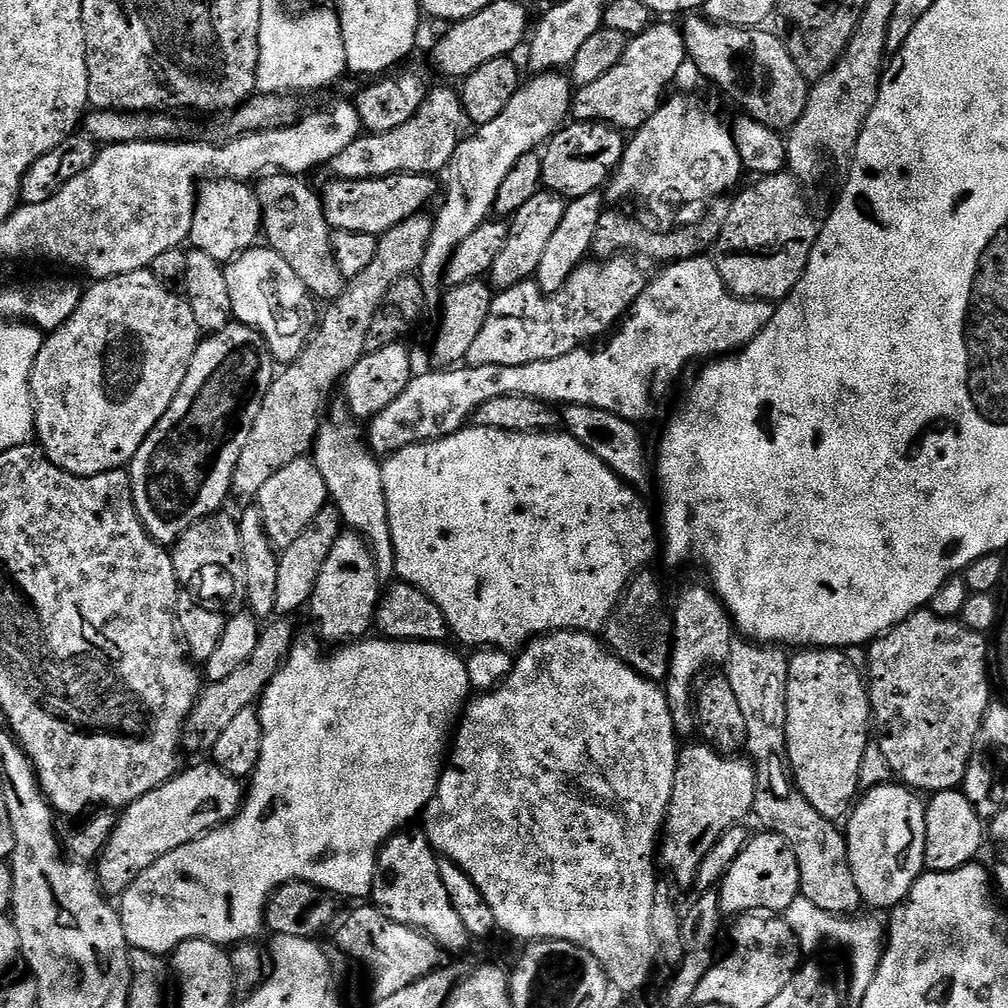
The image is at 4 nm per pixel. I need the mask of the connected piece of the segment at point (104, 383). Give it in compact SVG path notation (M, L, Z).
M147 268L134 270L130 274L118 274L114 278L97 280L91 286L93 288L89 292L87 289L81 295L78 310L74 310L74 314L70 314L68 321L45 339L32 371L32 403L36 406L35 439L39 447L43 448L48 455L48 460L54 462L54 466L75 476L97 476L124 470L131 465L132 459L138 454L150 430L154 430L162 414L170 410L170 402L174 402L174 394L178 394L178 386L182 386L182 378L186 378L190 358L194 358L194 350L200 345L202 339L198 322L194 322L194 310L190 310L187 299L173 289L162 286L162 282L158 282L158 278L154 278L154 274Z

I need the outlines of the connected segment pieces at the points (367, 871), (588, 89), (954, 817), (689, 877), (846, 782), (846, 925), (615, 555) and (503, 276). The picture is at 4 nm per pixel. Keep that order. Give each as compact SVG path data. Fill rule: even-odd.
M364 638L359 642L349 642L337 647L326 657L320 653L321 645L315 639L297 639L290 651L288 659L272 676L272 681L264 688L258 701L258 715L262 730L262 750L258 758L258 766L250 777L240 813L226 824L199 836L186 846L178 846L170 854L158 858L154 866L142 870L138 878L125 890L118 900L118 911L122 930L126 934L129 945L137 952L171 953L178 945L187 940L208 940L221 946L235 946L257 939L256 935L265 931L264 911L268 909L268 900L282 885L295 880L306 880L314 887L321 889L333 897L364 896L372 890L376 877L376 857L379 856L384 843L397 832L407 829L412 819L419 817L428 803L436 796L440 785L440 776L446 767L446 757L450 752L450 741L454 729L470 699L470 685L466 674L466 660L462 655L451 652L444 642L426 640L390 640L387 638Z
M672 22L660 23L664 24L649 23L645 32L629 39L614 70L602 74L598 82L575 89L570 112L576 120L600 120L613 128L635 130L660 109L672 79L679 74L680 67L686 64L683 31L677 25L675 28Z
M951 788L945 792L935 793L927 801L924 809L926 814L926 854L924 855L924 867L930 872L949 872L958 870L962 866L973 863L980 852L980 847L986 840L986 824L982 817L976 813L974 806L970 806L970 798L964 796L963 791Z
M699 743L679 749L674 790L670 794L668 813L664 815L664 827L658 841L659 863L681 889L691 889L695 885L702 858L710 854L710 846L714 846L726 830L749 819L756 793L756 766L751 759L725 756L711 744Z
M808 648L800 650L797 656L793 655L788 662L788 685L786 686L786 746L788 747L788 765L792 767L792 779L796 781L798 790L805 794L812 792L828 792L828 808L820 808L822 818L833 822L840 822L849 815L858 793L861 791L860 771L862 770L862 758L870 746L870 729L872 728L872 707L868 701L868 685L861 669L851 664L843 651L835 648Z
M799 895L796 897L796 900L794 902L790 902L790 906L788 907L787 913L786 913L786 919L788 922L788 925L790 926L790 930L792 933L796 935L797 941L801 945L804 944L820 944L823 942L823 940L829 940L832 944L837 944L840 948L848 948L848 956L850 959L852 959L852 984L854 987L857 988L858 991L860 991L860 994L864 994L867 992L868 988L872 984L872 980L876 977L876 970L880 967L880 958L882 955L882 936L880 933L880 936L878 933L876 933L876 928L874 925L871 924L868 920L856 920L860 918L853 918L852 916L835 916L834 914L830 914L826 910L818 910L818 906L814 906L814 902L810 902L808 899L806 899L804 896Z
M465 426L453 436L431 440L428 444L406 446L391 453L382 464L382 482L386 490L386 510L390 514L390 534L394 538L396 576L430 597L438 610L442 610L449 633L471 646L501 648L503 652L515 653L541 634L565 630L599 633L632 583L632 577L658 556L658 524L652 521L652 512L640 497L643 495L614 474L614 470L610 470L598 454L590 454L582 442L560 430L507 432L497 428Z
M541 190L512 215L507 221L506 242L498 258L494 258L494 266L490 273L490 284L496 292L505 292L519 284L527 284L535 277L538 262L542 262L542 253L550 243L554 230L558 230L562 214L566 214L567 209L568 201L563 196L556 192Z

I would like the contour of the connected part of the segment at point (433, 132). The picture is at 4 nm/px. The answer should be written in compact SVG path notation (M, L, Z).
M435 88L429 91L428 97L418 106L418 114L398 126L398 130L390 130L386 134L362 134L338 158L334 158L330 165L331 175L338 180L377 180L383 176L426 176L429 174L443 173L448 167L454 150L460 145L462 133L460 133L460 120L465 119L464 108L460 105L460 96L457 91L451 92L448 88Z

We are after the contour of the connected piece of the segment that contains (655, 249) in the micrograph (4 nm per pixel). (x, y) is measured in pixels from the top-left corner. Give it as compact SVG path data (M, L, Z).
M717 198L707 205L708 213L697 224L688 224L685 228L674 229L673 232L660 232L657 236L650 229L643 228L638 221L631 220L626 213L606 210L598 218L591 255L600 260L611 260L613 256L621 254L631 254L636 258L645 256L648 260L657 260L657 265L660 266L703 256L715 245L717 238L722 234L722 226L726 226L726 218L730 218L731 205L731 199Z

